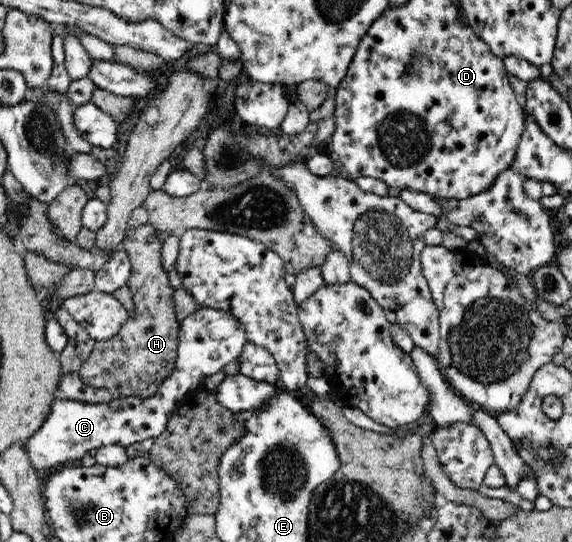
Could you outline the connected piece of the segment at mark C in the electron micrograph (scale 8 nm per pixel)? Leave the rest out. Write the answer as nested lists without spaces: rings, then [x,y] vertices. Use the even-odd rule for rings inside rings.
[[[202,307],[181,321],[175,366],[152,397],[128,396],[98,404],[55,397],[42,427],[24,441],[25,452],[36,473],[41,475],[50,467],[78,461],[79,457],[104,445],[126,447],[162,435],[178,402],[193,392],[202,379],[222,371],[240,355],[247,334],[242,325],[242,341],[232,341],[238,322],[229,311]]]

